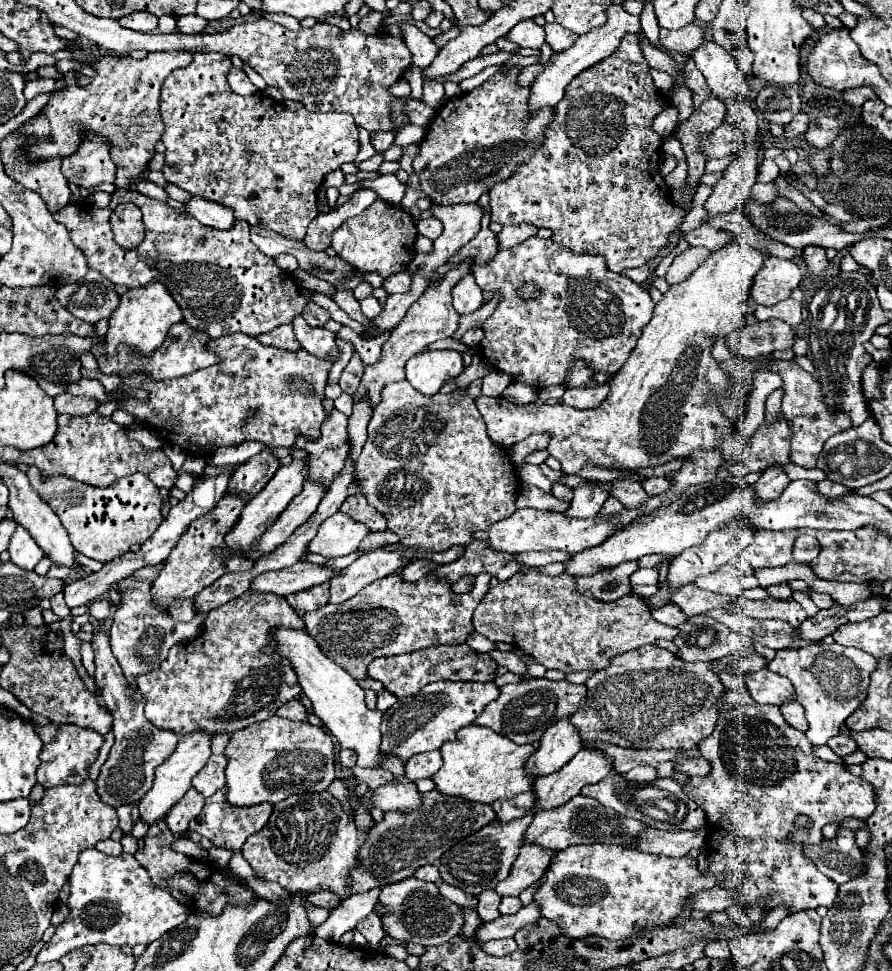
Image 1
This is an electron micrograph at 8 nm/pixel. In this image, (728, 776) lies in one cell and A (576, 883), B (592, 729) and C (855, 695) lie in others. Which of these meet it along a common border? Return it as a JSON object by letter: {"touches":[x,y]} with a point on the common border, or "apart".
{"A":{"touches":[715,874]},"B":{"touches":[716,719]},"C":{"touches":[808,740]}}

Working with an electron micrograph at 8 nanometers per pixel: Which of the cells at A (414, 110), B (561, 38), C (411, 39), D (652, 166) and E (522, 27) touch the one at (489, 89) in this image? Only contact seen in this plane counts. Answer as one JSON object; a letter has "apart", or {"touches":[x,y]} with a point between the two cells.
{"A":{"touches":[431,118]},"B":"apart","C":"apart","D":{"touches":[534,155]},"E":"apart"}

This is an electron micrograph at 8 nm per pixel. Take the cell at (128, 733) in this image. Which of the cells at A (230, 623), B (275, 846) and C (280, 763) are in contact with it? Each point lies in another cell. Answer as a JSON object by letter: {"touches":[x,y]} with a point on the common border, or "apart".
{"A":{"touches":[152,721]},"B":"apart","C":"apart"}

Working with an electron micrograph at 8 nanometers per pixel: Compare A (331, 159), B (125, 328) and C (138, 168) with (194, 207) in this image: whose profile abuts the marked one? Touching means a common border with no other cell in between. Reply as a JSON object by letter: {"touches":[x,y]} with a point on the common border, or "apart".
{"A":{"touches":[217,202]},"B":"apart","C":"apart"}

